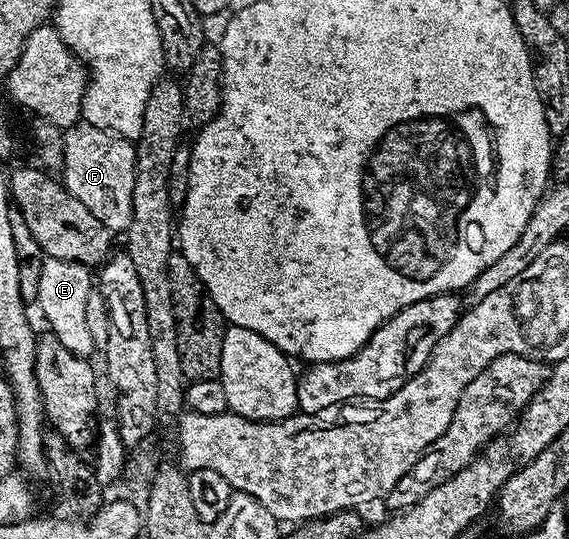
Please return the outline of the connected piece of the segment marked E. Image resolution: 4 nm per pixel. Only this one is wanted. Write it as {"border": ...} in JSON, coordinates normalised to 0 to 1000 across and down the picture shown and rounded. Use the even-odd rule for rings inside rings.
{"border":[[[81,477],[72,488],[69,542],[63,566],[72,568],[72,583],[86,596],[84,610],[123,653],[144,660],[162,659],[167,644],[160,614],[153,610],[153,549],[167,536],[167,516],[158,495],[139,486],[112,486],[109,481]]]}

